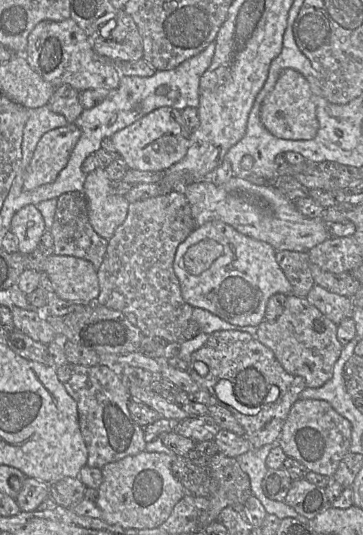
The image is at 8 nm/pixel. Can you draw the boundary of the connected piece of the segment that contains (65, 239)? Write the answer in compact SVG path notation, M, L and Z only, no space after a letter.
M70 191L57 198L53 225L53 254L73 256L88 260L97 270L103 262L108 240L98 235L89 221L88 204L84 191Z

